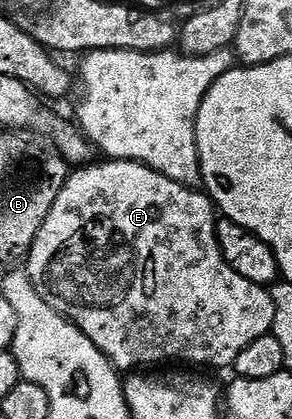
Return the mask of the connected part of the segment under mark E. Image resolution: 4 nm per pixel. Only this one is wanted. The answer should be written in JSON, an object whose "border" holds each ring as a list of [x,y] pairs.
{"border":[[[102,159],[99,165],[95,163],[87,164],[85,167],[78,167],[71,172],[70,178],[66,181],[66,186],[60,191],[60,195],[56,199],[56,203],[52,203],[52,211],[48,211],[48,219],[44,219],[44,223],[40,227],[40,231],[36,235],[36,239],[32,243],[28,254],[28,272],[30,274],[30,282],[36,287],[36,291],[40,295],[40,299],[44,299],[44,303],[48,303],[48,307],[52,307],[62,317],[72,322],[73,325],[84,335],[88,335],[88,339],[92,339],[92,343],[96,343],[96,347],[106,356],[119,371],[138,371],[143,367],[158,367],[161,361],[191,361],[194,365],[207,365],[210,369],[222,369],[233,366],[236,355],[240,355],[240,351],[244,351],[244,347],[248,347],[248,343],[254,343],[256,339],[263,337],[265,333],[271,332],[274,327],[274,300],[270,297],[270,289],[257,285],[256,283],[248,283],[248,279],[244,279],[244,275],[236,275],[236,271],[232,271],[232,267],[228,267],[228,263],[224,259],[224,255],[220,251],[220,243],[218,242],[218,222],[219,214],[216,212],[216,206],[205,192],[198,189],[190,189],[186,185],[176,183],[176,179],[168,179],[168,175],[160,175],[160,171],[156,171],[152,167],[142,165],[138,161],[111,161]]]}

